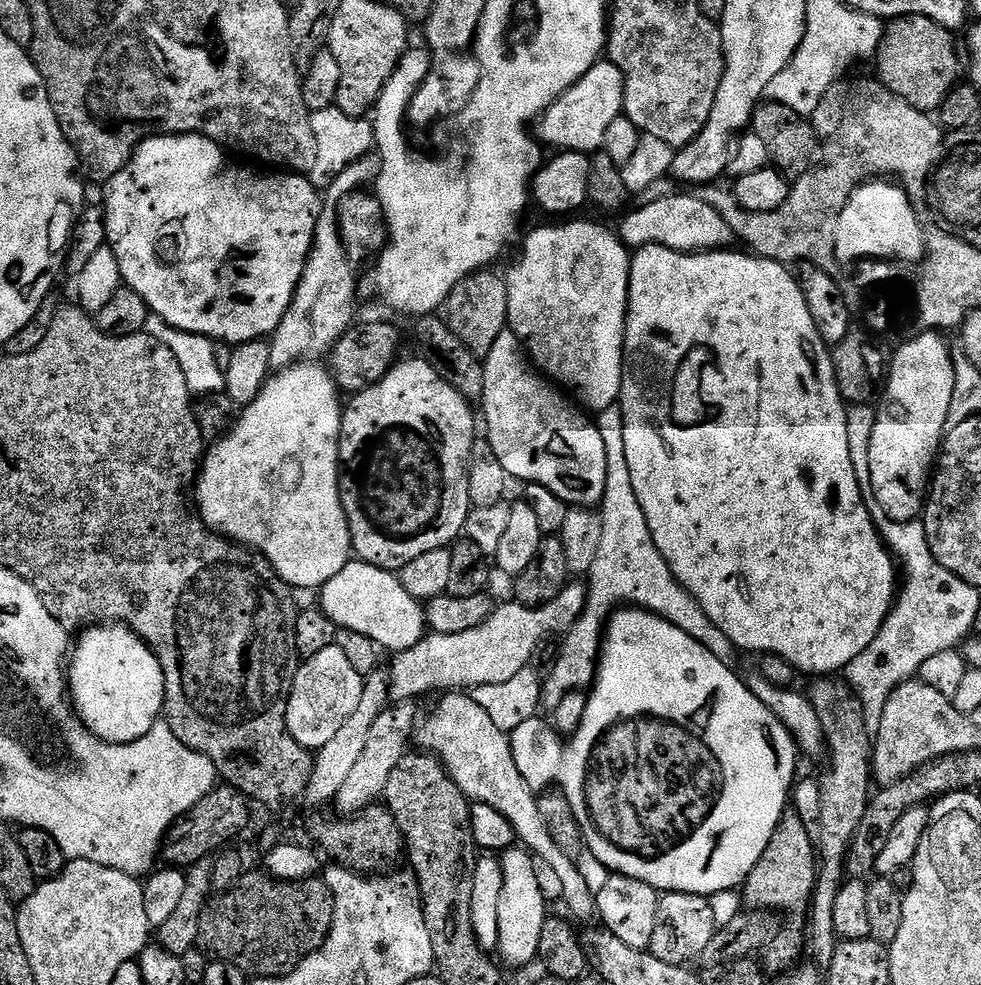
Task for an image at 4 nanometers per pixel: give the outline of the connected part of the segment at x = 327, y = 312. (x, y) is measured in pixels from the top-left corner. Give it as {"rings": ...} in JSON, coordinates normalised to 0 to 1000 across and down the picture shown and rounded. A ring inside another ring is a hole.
{"rings":[[[327,210],[322,220],[322,230],[318,234],[318,253],[314,265],[310,268],[308,282],[302,291],[300,303],[287,323],[287,327],[275,342],[275,368],[278,375],[297,374],[300,370],[322,363],[325,357],[333,358],[338,350],[347,344],[349,338],[360,332],[359,320],[363,317],[363,280],[361,270],[355,265],[353,254],[347,245],[347,230],[343,224],[344,212]]]}

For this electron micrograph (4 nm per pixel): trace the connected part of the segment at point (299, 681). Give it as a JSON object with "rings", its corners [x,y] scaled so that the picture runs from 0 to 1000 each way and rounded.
{"rings":[[[341,653],[313,667],[302,679],[298,704],[294,706],[294,723],[290,727],[298,748],[315,761],[332,757],[332,753],[345,745],[349,733],[361,725],[365,709],[369,709],[371,692],[372,687],[361,680],[361,676],[357,676],[357,668],[353,668],[353,664],[349,664]]]}

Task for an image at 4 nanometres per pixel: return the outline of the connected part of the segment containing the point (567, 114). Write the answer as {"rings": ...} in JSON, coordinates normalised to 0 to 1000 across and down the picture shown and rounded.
{"rings":[[[621,61],[609,62],[609,65],[597,73],[590,80],[578,89],[566,104],[556,112],[548,123],[550,129],[549,141],[556,147],[567,150],[563,152],[585,153],[596,156],[603,156],[611,153],[616,146],[618,132],[622,130],[627,120],[635,115],[636,110],[637,83],[636,77],[628,67]]]}

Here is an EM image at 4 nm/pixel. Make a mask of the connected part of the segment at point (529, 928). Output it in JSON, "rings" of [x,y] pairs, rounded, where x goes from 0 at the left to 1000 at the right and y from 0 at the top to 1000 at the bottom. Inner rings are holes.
{"rings":[[[523,859],[509,870],[512,879],[514,894],[512,906],[508,912],[508,959],[509,974],[515,980],[538,979],[544,976],[550,969],[550,953],[552,952],[552,940],[557,933],[555,921],[557,915],[549,903],[548,892],[544,887],[544,870],[537,861]]]}

